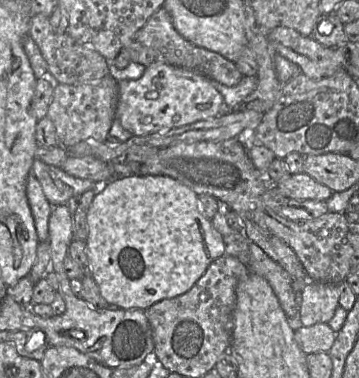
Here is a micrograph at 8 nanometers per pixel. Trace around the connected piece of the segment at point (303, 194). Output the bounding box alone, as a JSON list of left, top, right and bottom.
[275,173,333,201]

